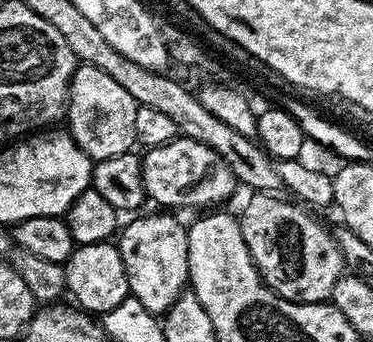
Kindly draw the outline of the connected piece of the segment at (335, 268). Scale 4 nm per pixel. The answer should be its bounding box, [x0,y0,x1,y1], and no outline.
[238,192,345,305]

